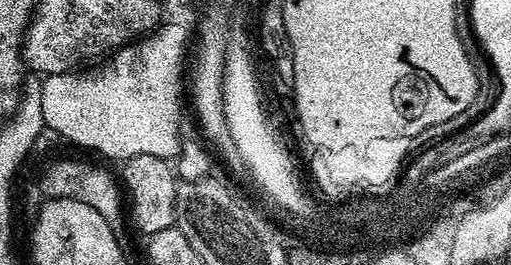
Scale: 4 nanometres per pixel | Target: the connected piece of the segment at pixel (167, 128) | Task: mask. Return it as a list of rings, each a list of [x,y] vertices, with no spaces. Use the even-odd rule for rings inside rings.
[[[163,22],[145,37],[113,52],[95,71],[87,75],[67,73],[48,75],[42,79],[43,121],[56,134],[91,147],[102,155],[125,161],[133,155],[148,153],[152,157],[173,160],[182,147],[182,115],[184,112],[184,64],[188,59],[186,31],[178,23]]]

